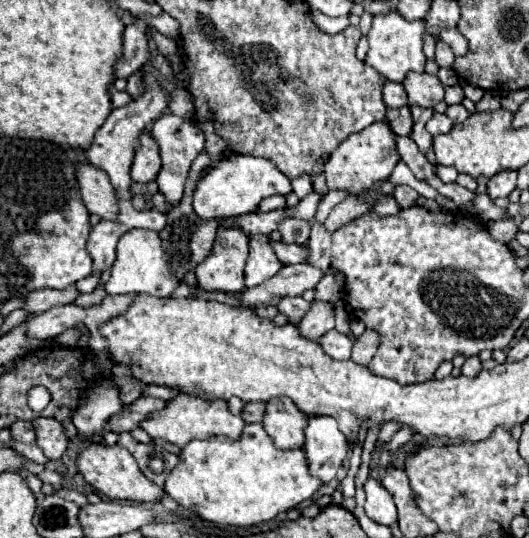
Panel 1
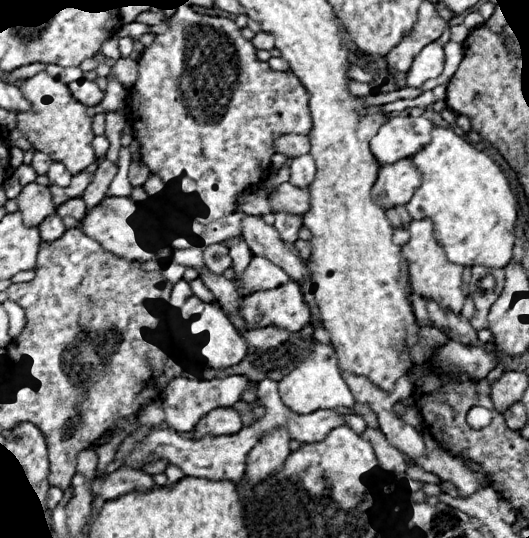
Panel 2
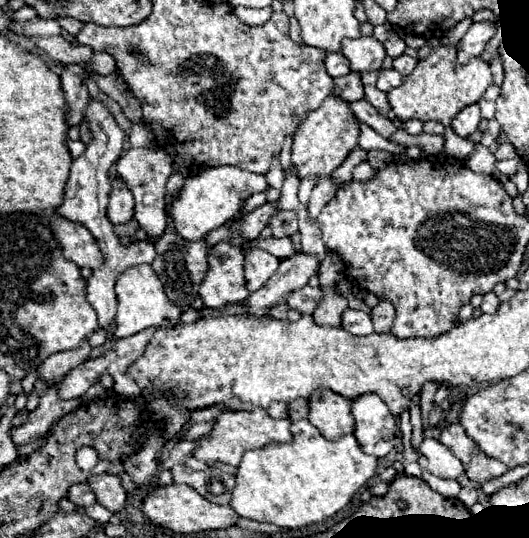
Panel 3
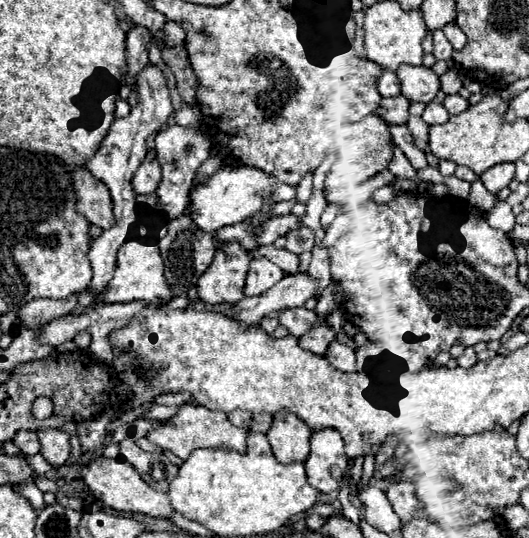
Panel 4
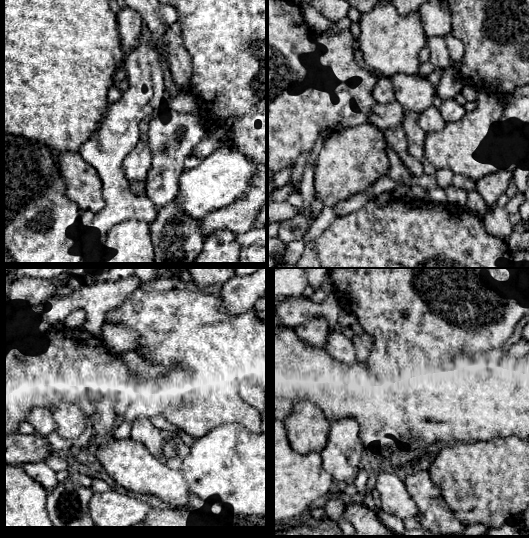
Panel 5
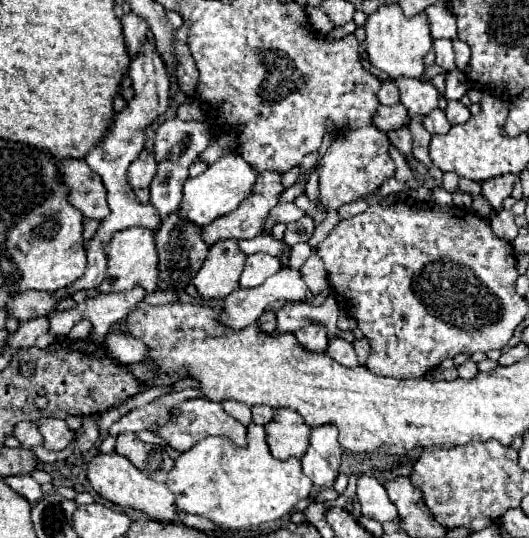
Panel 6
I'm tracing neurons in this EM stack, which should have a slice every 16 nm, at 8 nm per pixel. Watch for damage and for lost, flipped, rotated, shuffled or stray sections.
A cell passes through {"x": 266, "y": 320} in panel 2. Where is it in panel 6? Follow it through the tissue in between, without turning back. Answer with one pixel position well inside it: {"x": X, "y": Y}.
{"x": 218, "y": 277}

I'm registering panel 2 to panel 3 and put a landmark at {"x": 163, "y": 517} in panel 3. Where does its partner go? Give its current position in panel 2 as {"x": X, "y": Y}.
{"x": 525, "y": 331}

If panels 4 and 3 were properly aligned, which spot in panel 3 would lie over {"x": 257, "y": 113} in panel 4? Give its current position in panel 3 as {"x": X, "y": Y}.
{"x": 207, "y": 114}

